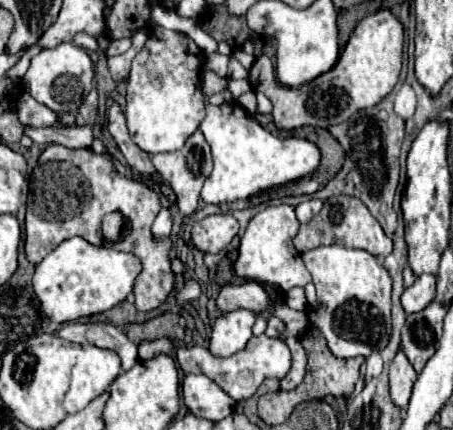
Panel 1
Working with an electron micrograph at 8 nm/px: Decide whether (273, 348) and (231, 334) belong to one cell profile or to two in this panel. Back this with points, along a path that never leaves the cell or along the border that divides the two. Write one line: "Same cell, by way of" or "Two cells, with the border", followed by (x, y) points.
Two cells, with the border (206, 345), (215, 357), (232, 357), (235, 353), (245, 349), (252, 336)

